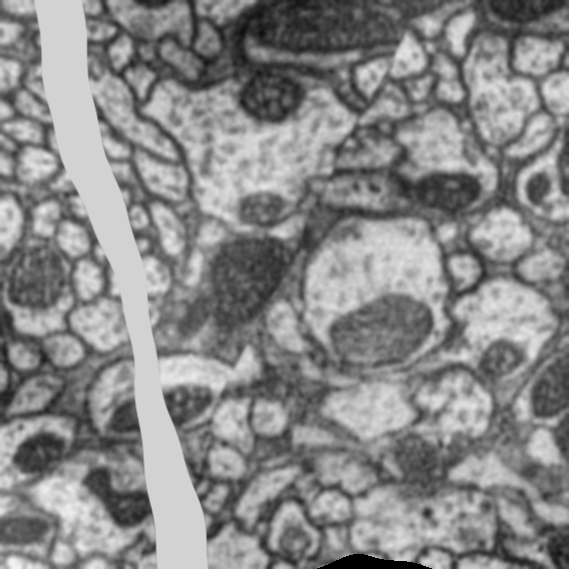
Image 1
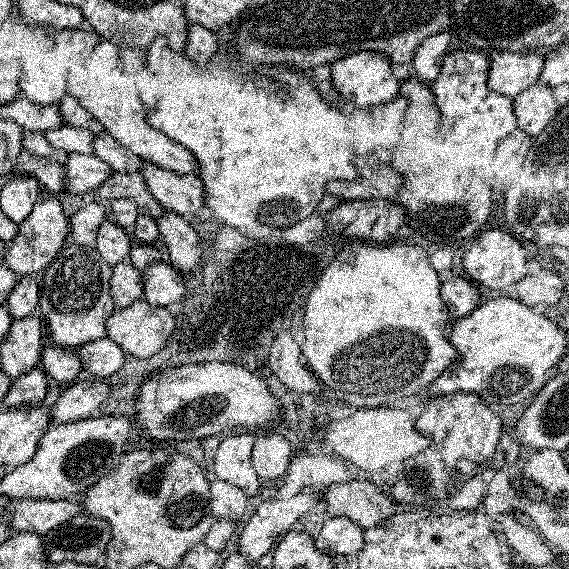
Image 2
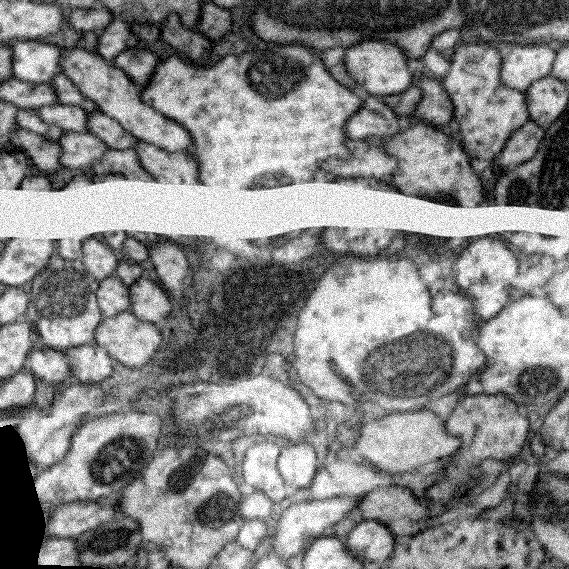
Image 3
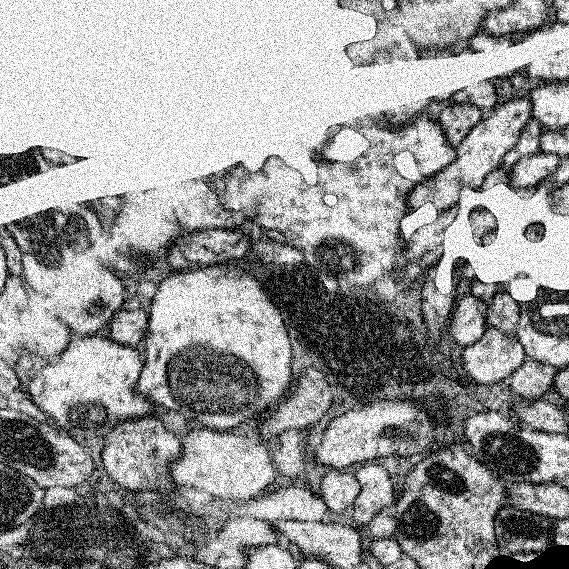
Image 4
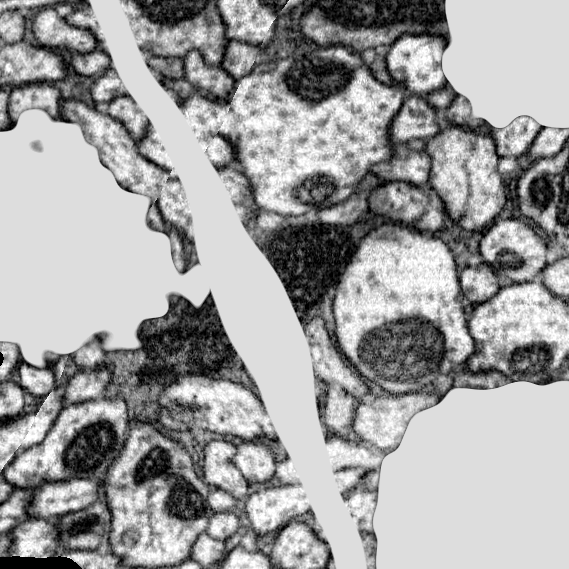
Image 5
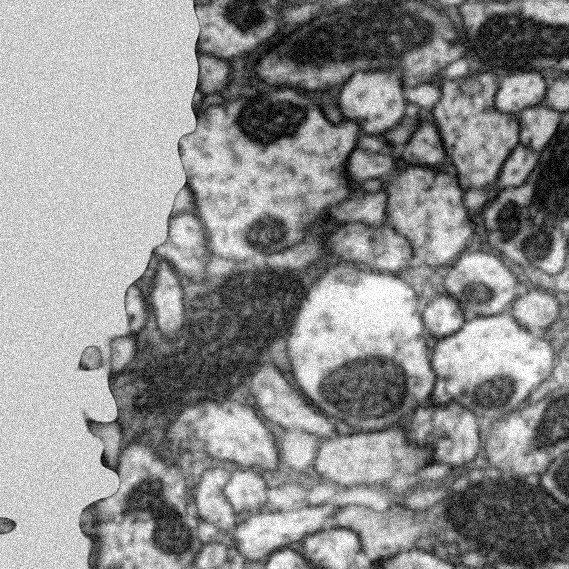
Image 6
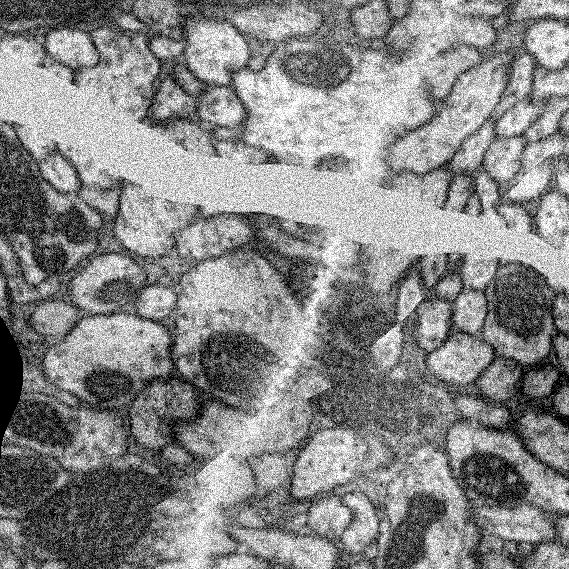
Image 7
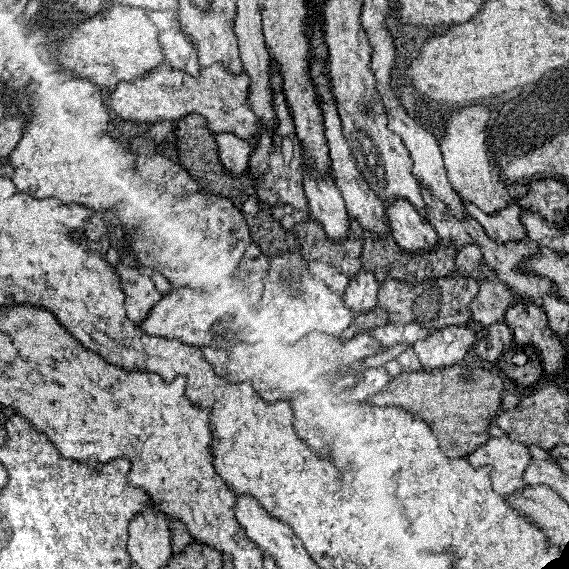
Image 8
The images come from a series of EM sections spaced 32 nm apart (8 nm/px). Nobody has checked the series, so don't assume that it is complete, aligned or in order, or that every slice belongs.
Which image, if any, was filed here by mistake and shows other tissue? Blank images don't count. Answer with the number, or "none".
8

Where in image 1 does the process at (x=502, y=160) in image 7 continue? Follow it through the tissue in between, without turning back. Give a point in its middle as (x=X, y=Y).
(x=35, y=164)

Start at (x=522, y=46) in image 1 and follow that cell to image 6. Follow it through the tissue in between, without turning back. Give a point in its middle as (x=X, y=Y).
(x=520, y=90)

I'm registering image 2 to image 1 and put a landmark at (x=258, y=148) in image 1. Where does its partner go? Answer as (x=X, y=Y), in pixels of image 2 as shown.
(x=271, y=150)

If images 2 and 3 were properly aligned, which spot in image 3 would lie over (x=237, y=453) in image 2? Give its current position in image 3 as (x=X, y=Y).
(x=263, y=457)

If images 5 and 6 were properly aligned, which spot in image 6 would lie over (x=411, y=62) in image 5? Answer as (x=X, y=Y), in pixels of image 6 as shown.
(x=362, y=102)

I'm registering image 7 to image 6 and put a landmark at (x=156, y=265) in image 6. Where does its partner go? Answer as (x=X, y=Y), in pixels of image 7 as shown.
(x=423, y=262)

